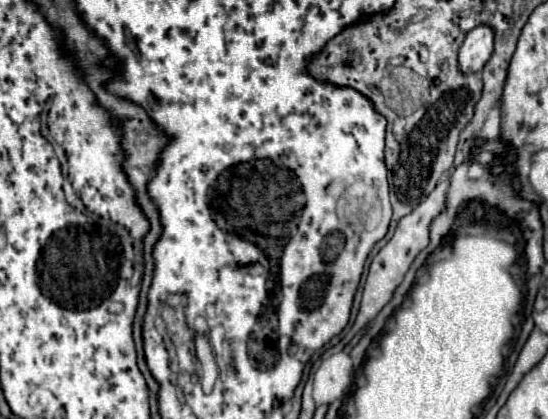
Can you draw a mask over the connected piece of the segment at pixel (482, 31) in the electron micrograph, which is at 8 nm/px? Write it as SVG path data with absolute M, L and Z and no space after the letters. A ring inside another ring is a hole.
M486 24L476 26L466 34L466 40L460 48L458 56L460 70L464 74L480 72L488 62L488 58L492 56L492 50L494 50L494 30Z

